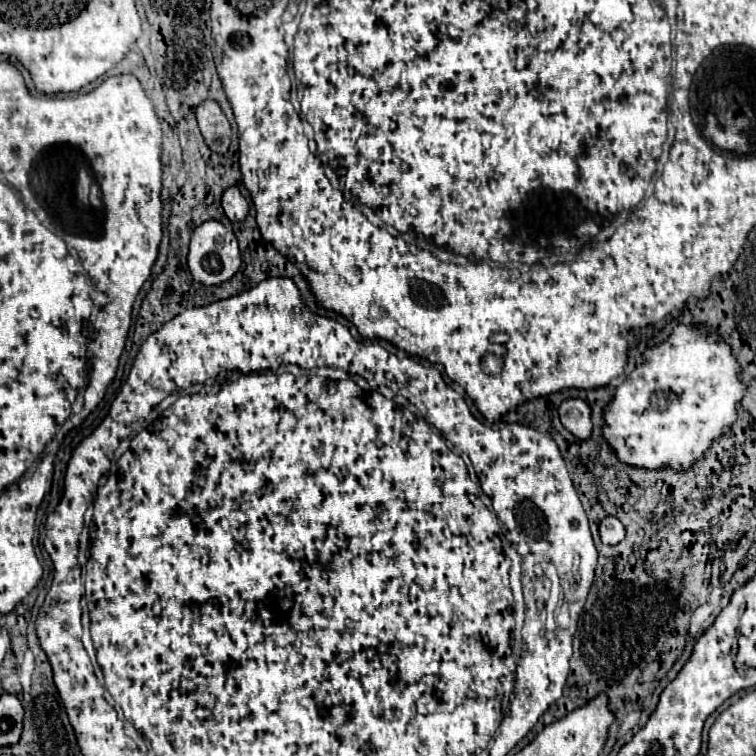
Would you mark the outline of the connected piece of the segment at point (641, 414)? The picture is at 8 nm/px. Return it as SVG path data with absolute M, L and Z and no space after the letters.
M678 325L666 343L646 349L648 363L630 373L630 377L616 387L616 395L604 413L604 437L614 447L620 461L658 469L670 465L674 469L690 467L702 457L708 445L726 433L736 419L736 403L744 397L746 387L738 381L738 363L726 343L720 343L714 333L704 331L702 325Z

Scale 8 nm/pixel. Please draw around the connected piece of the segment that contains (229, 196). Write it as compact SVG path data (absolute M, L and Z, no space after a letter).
M228 187L224 191L222 207L224 207L224 213L230 221L244 221L244 217L248 215L248 203L242 197L242 193L238 191L238 187Z

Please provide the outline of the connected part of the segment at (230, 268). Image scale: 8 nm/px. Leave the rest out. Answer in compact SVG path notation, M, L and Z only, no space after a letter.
M206 221L194 229L190 241L190 253L188 253L188 269L196 281L204 285L222 285L238 271L240 263L242 257L238 249L238 239L220 221Z

